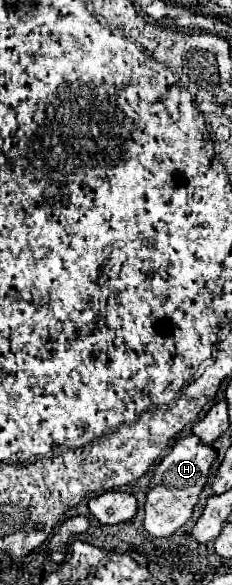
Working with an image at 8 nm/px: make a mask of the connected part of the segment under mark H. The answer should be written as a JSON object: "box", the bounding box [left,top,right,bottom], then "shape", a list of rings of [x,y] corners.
{"box":[143,435,215,537],"shape":[[[187,435],[175,441],[171,451],[159,461],[151,475],[151,487],[143,507],[143,527],[153,537],[173,535],[189,517],[207,483],[207,473],[215,459],[215,451],[203,445],[197,435]]]}

